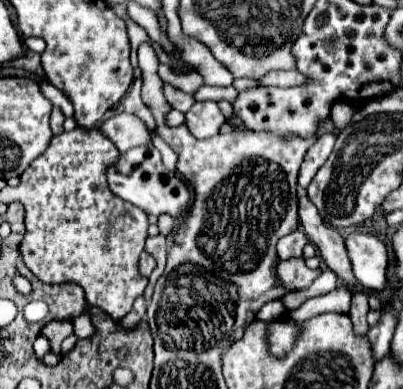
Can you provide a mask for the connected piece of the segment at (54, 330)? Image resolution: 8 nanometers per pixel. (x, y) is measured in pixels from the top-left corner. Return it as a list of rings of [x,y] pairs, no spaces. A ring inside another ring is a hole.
[[[51,321],[41,329],[41,335],[45,335],[51,343],[51,353],[59,355],[63,339],[73,335],[73,323],[71,321]]]

